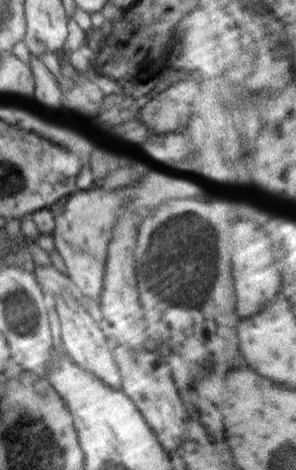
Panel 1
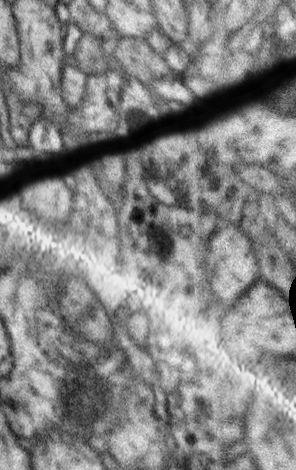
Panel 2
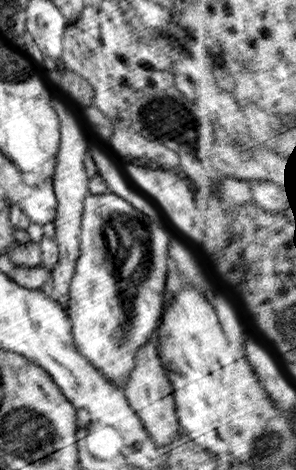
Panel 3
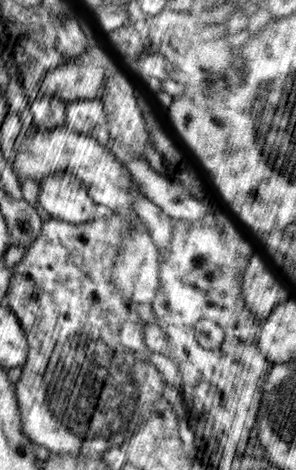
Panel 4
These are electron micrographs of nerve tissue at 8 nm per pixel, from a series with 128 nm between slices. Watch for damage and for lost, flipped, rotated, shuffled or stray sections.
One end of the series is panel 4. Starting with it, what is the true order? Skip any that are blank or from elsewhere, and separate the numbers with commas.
4, 2, 1, 3

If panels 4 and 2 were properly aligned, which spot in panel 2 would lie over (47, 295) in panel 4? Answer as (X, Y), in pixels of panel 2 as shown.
(32, 291)

